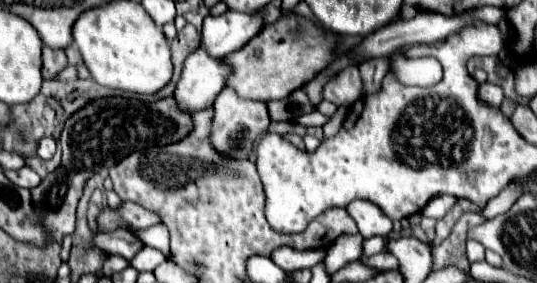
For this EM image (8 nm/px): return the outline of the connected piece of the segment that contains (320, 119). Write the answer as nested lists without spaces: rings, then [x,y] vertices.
[[[313,111],[312,113],[301,115],[293,120],[294,123],[303,126],[324,126],[329,121],[329,117],[324,116],[320,112]]]

